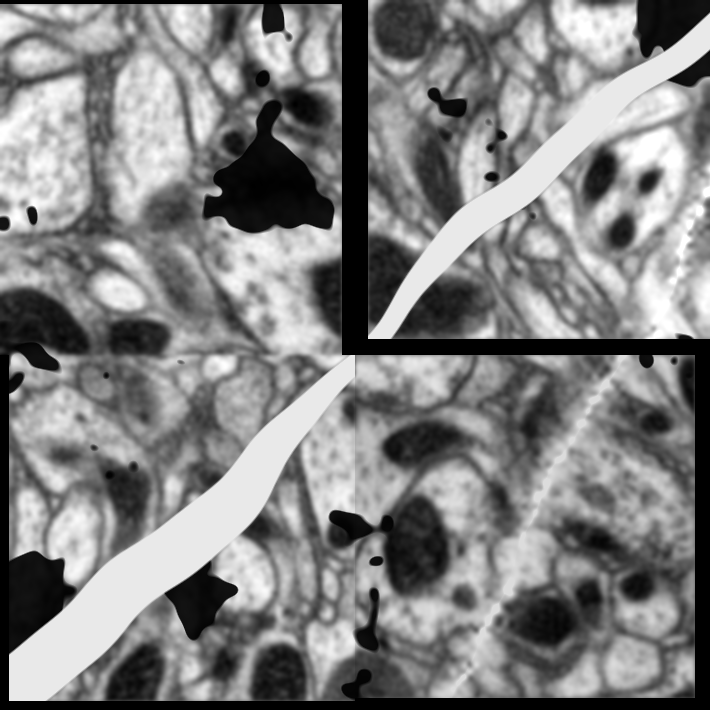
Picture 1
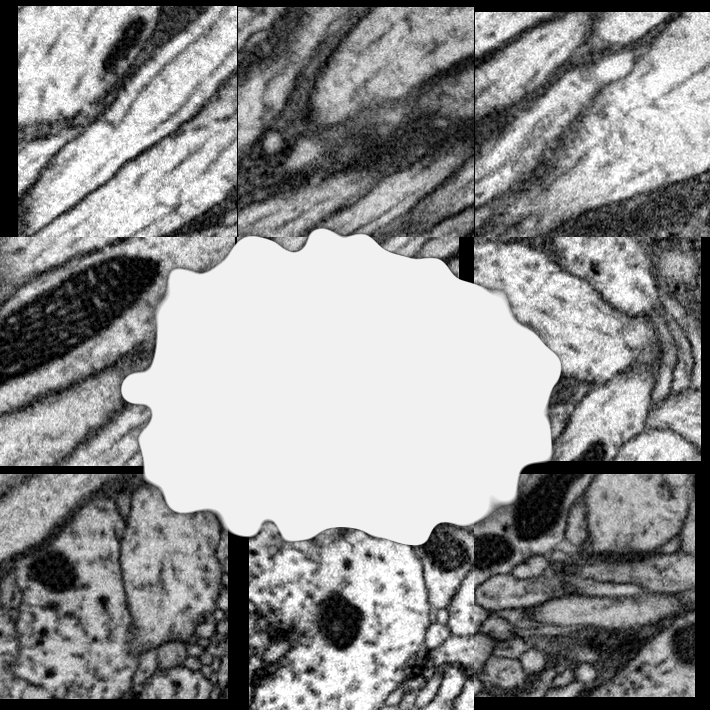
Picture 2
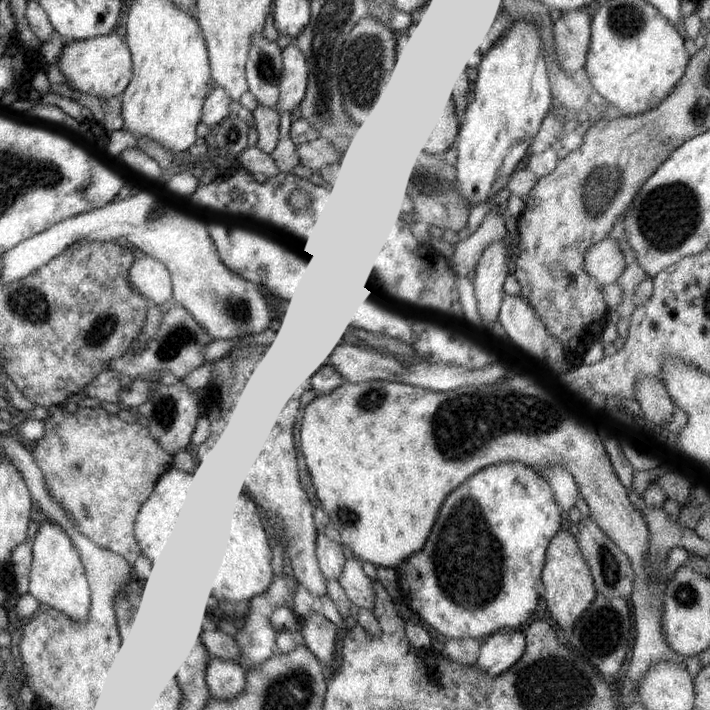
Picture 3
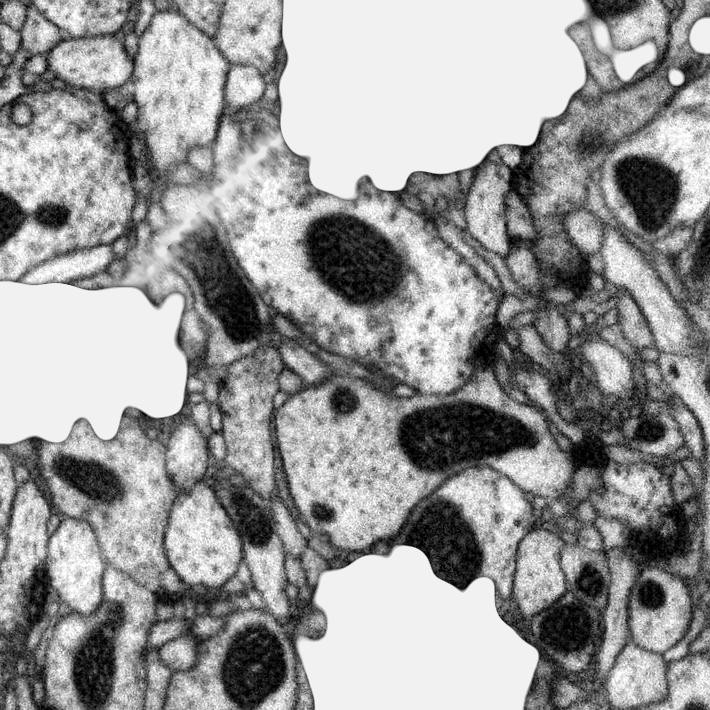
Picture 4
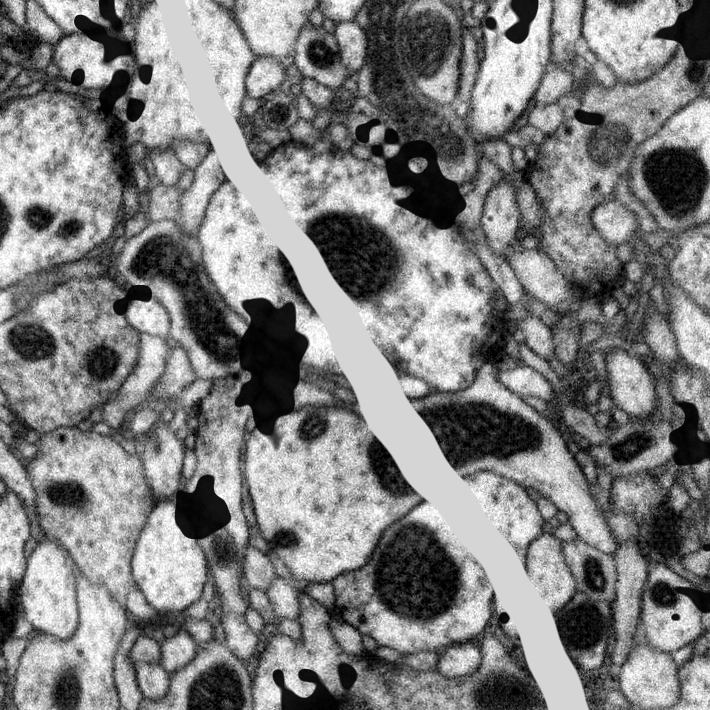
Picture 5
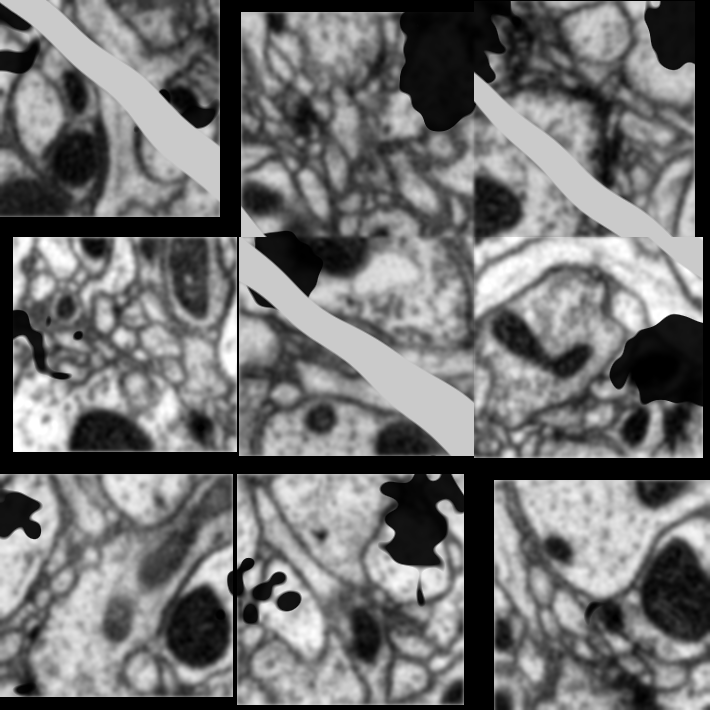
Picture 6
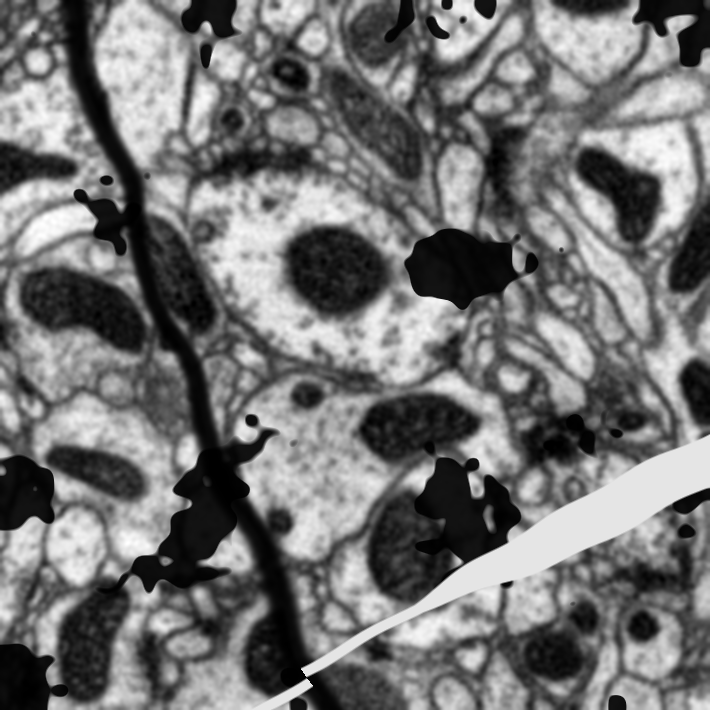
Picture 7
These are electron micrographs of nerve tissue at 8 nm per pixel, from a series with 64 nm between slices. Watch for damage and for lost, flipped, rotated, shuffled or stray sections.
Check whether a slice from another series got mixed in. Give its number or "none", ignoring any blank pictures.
2

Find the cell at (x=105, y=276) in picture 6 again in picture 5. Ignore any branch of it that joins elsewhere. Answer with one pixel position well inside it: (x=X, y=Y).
(x=350, y=40)

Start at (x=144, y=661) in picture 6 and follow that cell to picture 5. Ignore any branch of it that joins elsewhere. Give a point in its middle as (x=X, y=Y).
(x=615, y=223)

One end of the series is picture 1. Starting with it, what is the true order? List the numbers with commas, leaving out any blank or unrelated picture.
1, 7, 4, 5, 3, 6

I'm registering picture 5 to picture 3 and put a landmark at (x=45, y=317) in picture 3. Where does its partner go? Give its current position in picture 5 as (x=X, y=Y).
(x=50, y=354)

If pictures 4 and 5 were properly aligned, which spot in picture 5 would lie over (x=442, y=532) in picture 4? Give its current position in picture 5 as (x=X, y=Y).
(x=415, y=552)

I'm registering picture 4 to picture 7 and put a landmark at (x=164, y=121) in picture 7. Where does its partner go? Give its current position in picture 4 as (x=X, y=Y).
(x=195, y=141)

